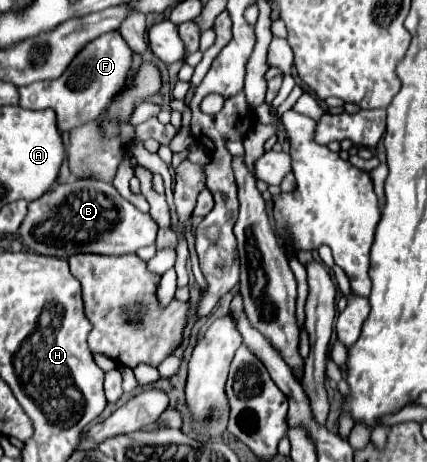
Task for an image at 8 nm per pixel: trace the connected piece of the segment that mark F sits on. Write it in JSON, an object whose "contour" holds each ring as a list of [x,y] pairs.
{"contour":[[[108,31],[80,49],[76,59],[66,67],[60,79],[38,81],[20,87],[20,107],[29,110],[54,109],[60,131],[72,131],[74,127],[98,119],[108,103],[126,87],[128,73],[132,69],[132,51],[118,31]]]}

